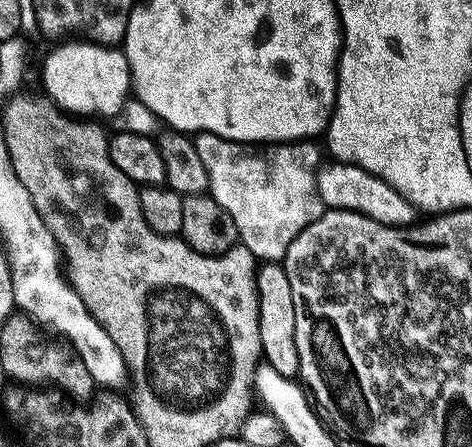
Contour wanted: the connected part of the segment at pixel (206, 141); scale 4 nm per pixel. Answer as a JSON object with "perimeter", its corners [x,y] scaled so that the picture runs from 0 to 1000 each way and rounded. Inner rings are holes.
{"perimeter":[[[419,293],[409,315],[417,331],[417,351],[434,367],[439,387],[439,425],[447,441],[494,483],[494,501],[502,501],[506,541],[542,582],[597,588],[604,564],[621,537],[663,492],[682,483],[689,468],[676,423],[669,387],[680,369],[676,336],[659,313],[636,313],[614,322],[534,322],[496,318],[483,309],[460,304],[451,295]]]}

